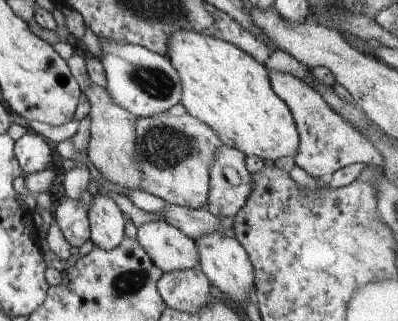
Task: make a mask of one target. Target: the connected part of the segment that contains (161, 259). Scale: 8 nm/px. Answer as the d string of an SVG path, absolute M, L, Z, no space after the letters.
M150 221L140 225L137 240L148 252L152 262L164 273L195 268L200 260L193 239L164 221Z

